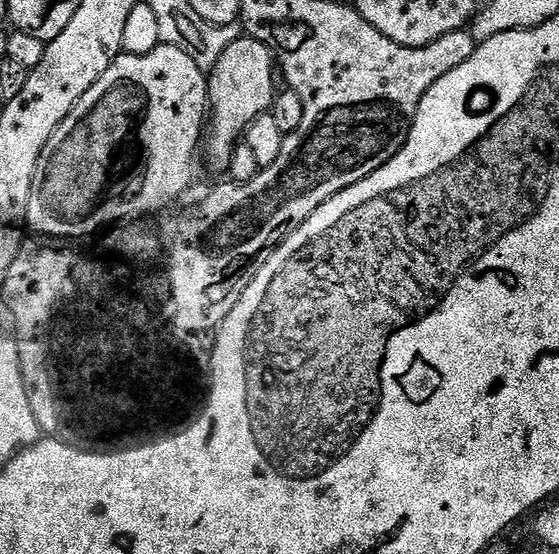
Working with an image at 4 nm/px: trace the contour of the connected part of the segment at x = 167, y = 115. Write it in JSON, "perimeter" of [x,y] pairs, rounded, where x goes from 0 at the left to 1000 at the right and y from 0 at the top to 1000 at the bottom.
{"perimeter":[[[288,78],[259,101],[216,97],[193,121],[190,134],[182,134],[182,141],[175,141],[175,148],[168,148],[168,155],[161,155],[161,162],[154,162],[154,170],[147,170],[147,177],[136,186],[132,199],[125,199],[125,206],[118,206],[114,218],[97,235],[89,256],[82,256],[82,264],[68,285],[68,300],[61,307],[61,321],[54,336],[54,357],[43,388],[48,410],[57,410],[59,421],[95,430],[165,424],[170,428],[174,421],[195,408],[242,399],[236,397],[242,390],[258,390],[263,383],[286,383],[299,368],[311,366],[351,325],[351,280],[356,274],[360,280],[361,274],[361,255],[369,245],[369,211],[374,208],[376,144],[374,139],[370,144],[365,137],[370,137],[367,125],[358,123],[354,112],[347,112],[347,105],[340,105],[340,97],[333,97],[333,90],[318,90],[318,83]]]}

